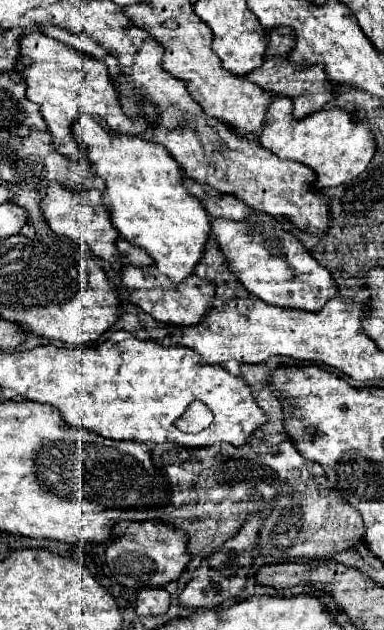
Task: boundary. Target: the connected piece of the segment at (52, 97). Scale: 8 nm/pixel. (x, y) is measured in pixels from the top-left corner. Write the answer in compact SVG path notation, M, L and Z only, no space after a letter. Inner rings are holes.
M32 31L20 37L20 63L16 65L16 71L26 85L26 97L40 105L40 115L46 121L48 133L52 135L52 143L62 155L74 157L76 161L84 157L84 149L72 133L72 123L82 113L106 119L114 133L142 135L144 127L138 121L130 121L122 113L104 61L84 55L66 43L46 37L40 31ZM24 59L30 59L30 63L24 63Z

